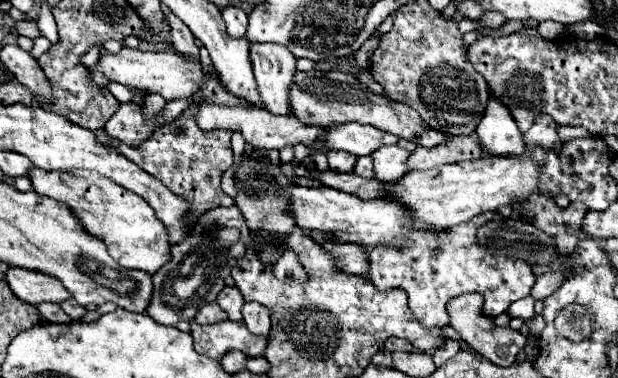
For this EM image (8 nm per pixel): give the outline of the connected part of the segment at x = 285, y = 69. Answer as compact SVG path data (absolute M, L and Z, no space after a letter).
M251 44L249 50L265 108L271 114L291 114L289 86L295 74L295 56L281 44Z

